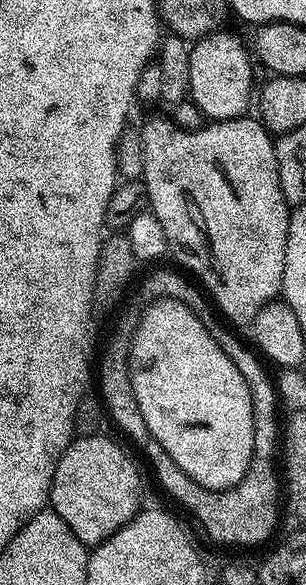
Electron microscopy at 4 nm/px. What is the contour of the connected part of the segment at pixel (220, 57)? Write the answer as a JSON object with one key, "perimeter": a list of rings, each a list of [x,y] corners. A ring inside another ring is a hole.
{"perimeter":[[[228,29],[218,30],[191,44],[188,93],[191,102],[196,103],[204,114],[205,120],[239,119],[247,112],[244,110],[250,107],[254,99],[251,62],[249,48],[247,51],[243,41],[231,35]]]}

